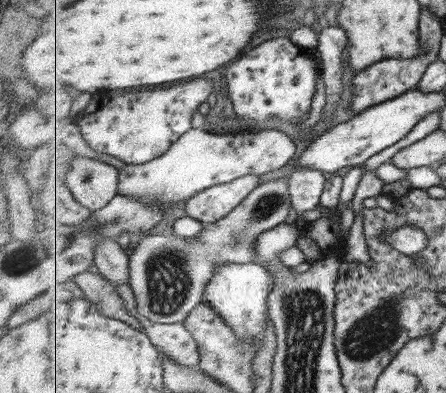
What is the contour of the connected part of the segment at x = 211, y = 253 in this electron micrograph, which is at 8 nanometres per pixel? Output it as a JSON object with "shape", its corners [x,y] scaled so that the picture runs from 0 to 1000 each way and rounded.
{"shape":[[[648,453],[585,468],[527,534],[489,560],[480,583],[451,585],[437,608],[406,608],[392,595],[330,595],[318,606],[307,631],[289,644],[289,723],[305,746],[309,794],[321,812],[365,827],[410,822],[433,784],[457,768],[462,723],[471,720],[491,674],[567,669],[581,595],[635,570],[657,534],[648,478]]]}

